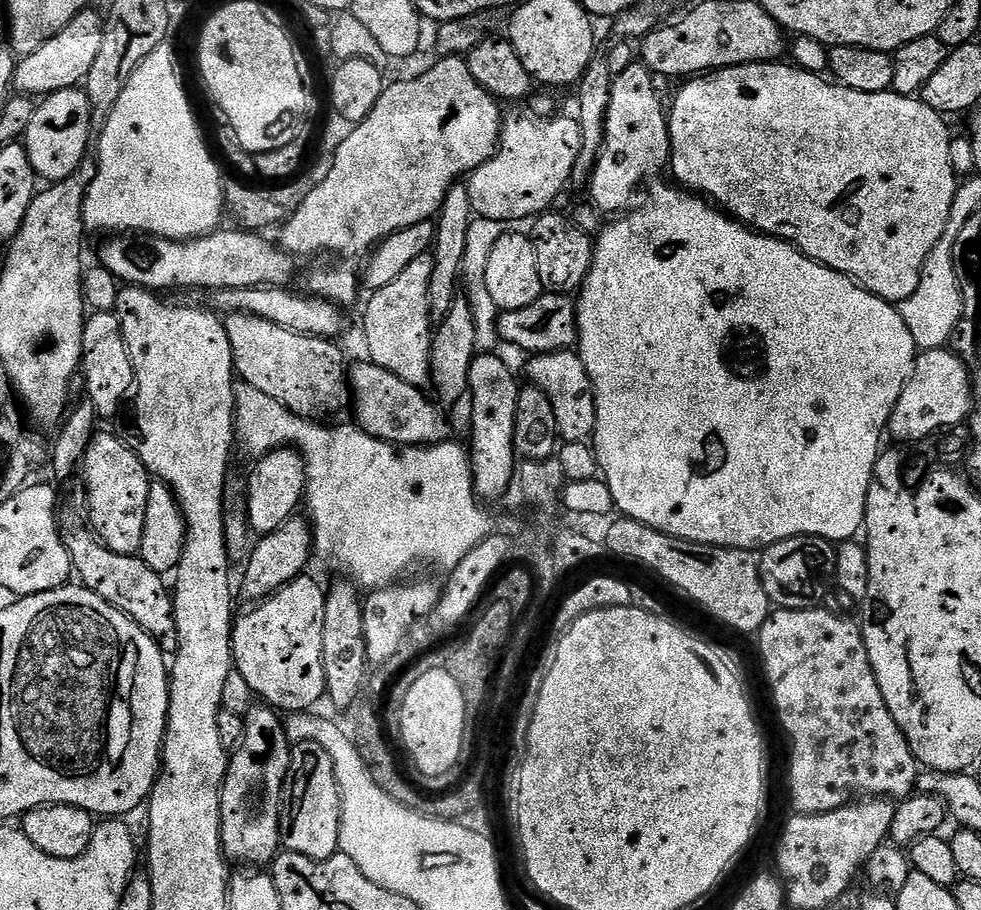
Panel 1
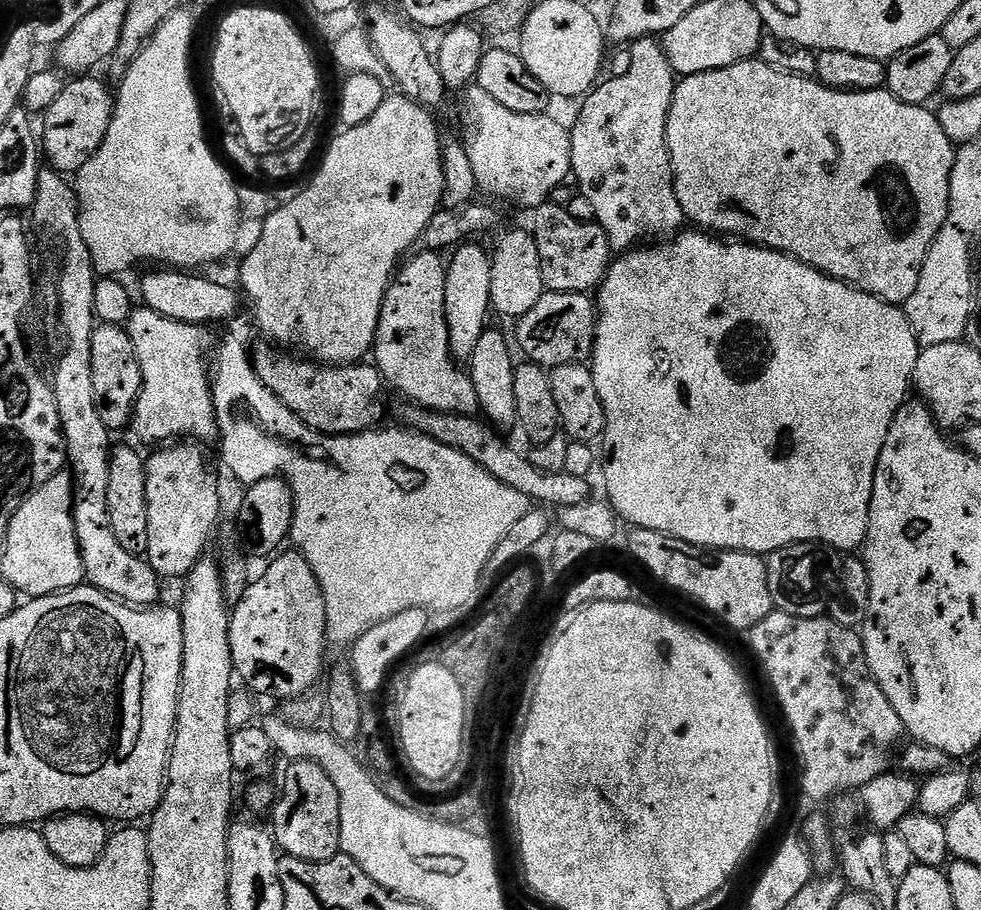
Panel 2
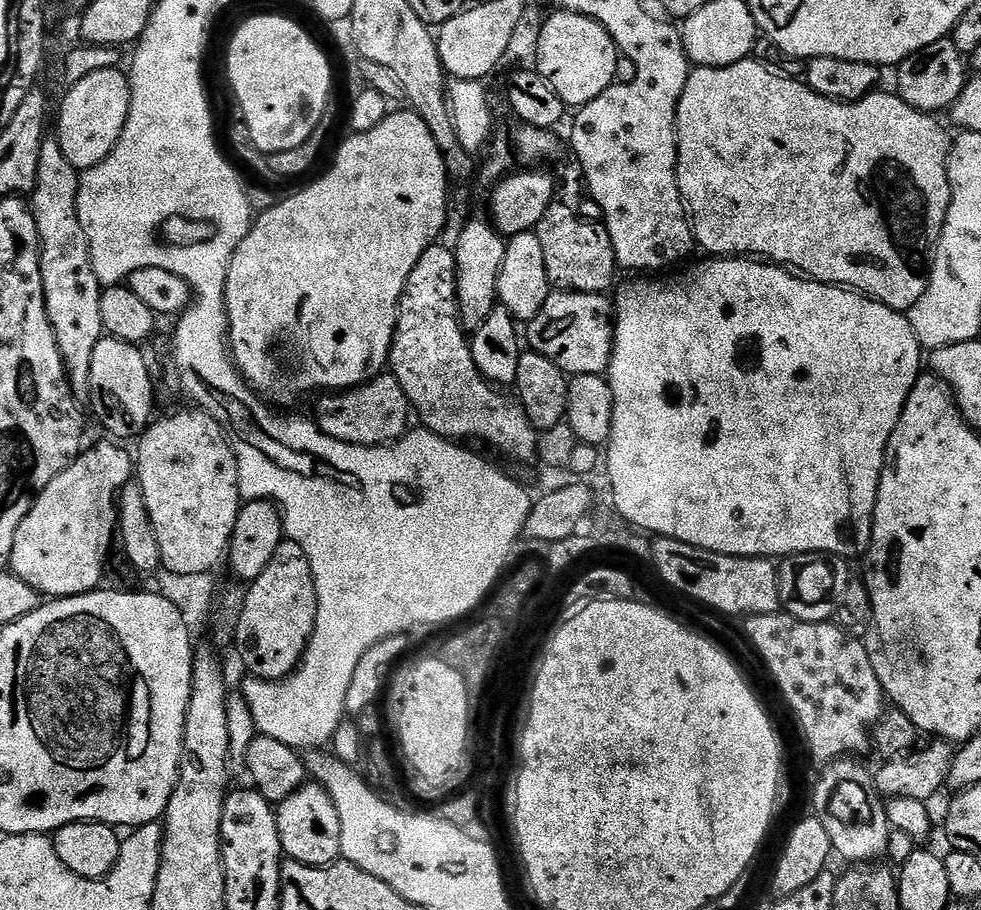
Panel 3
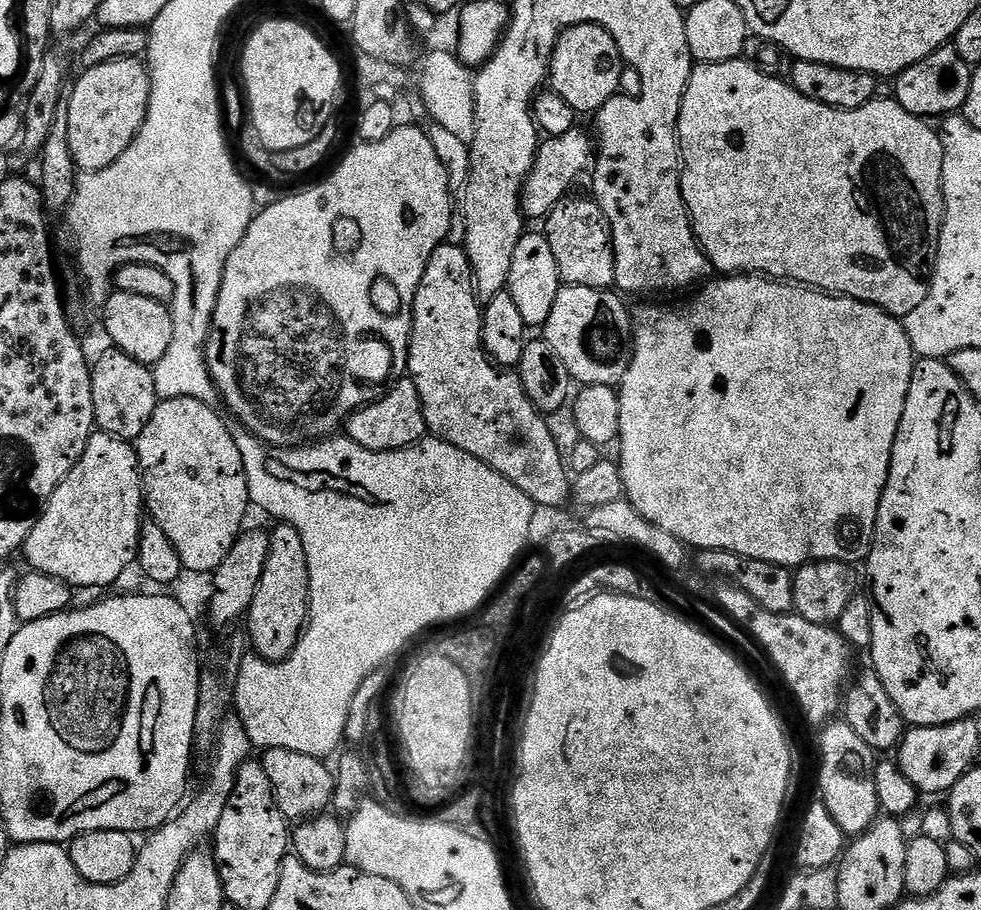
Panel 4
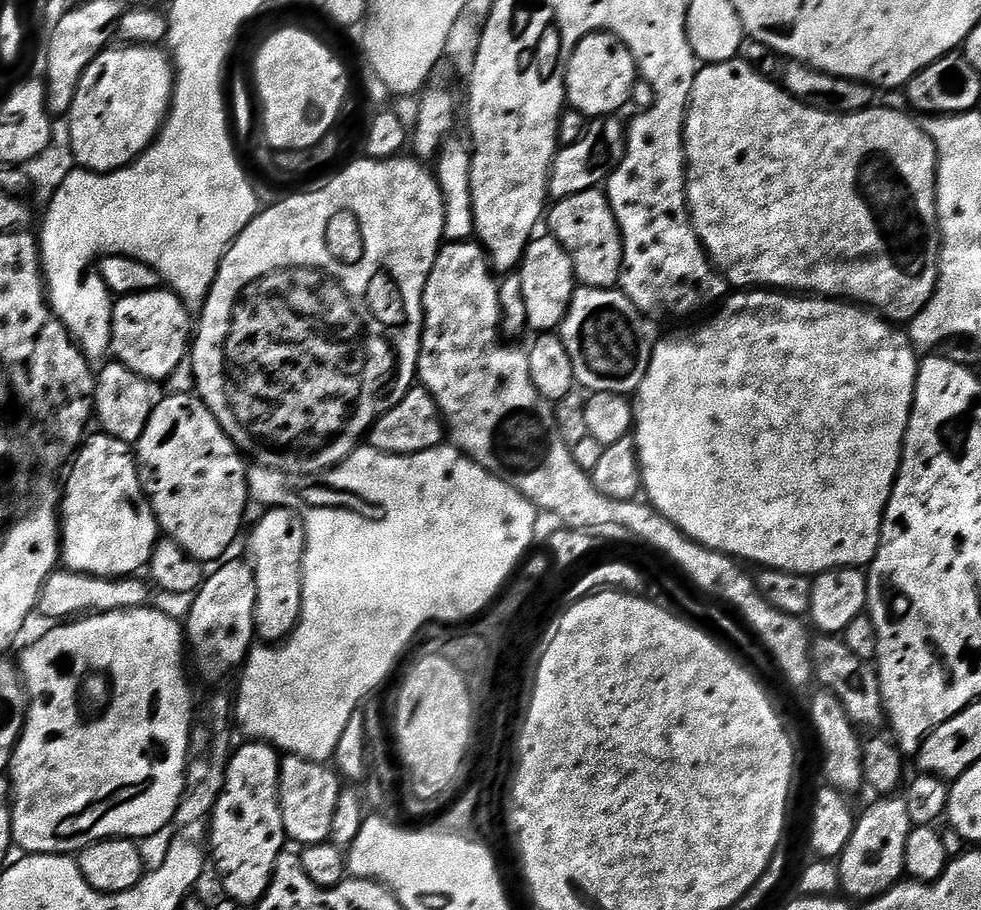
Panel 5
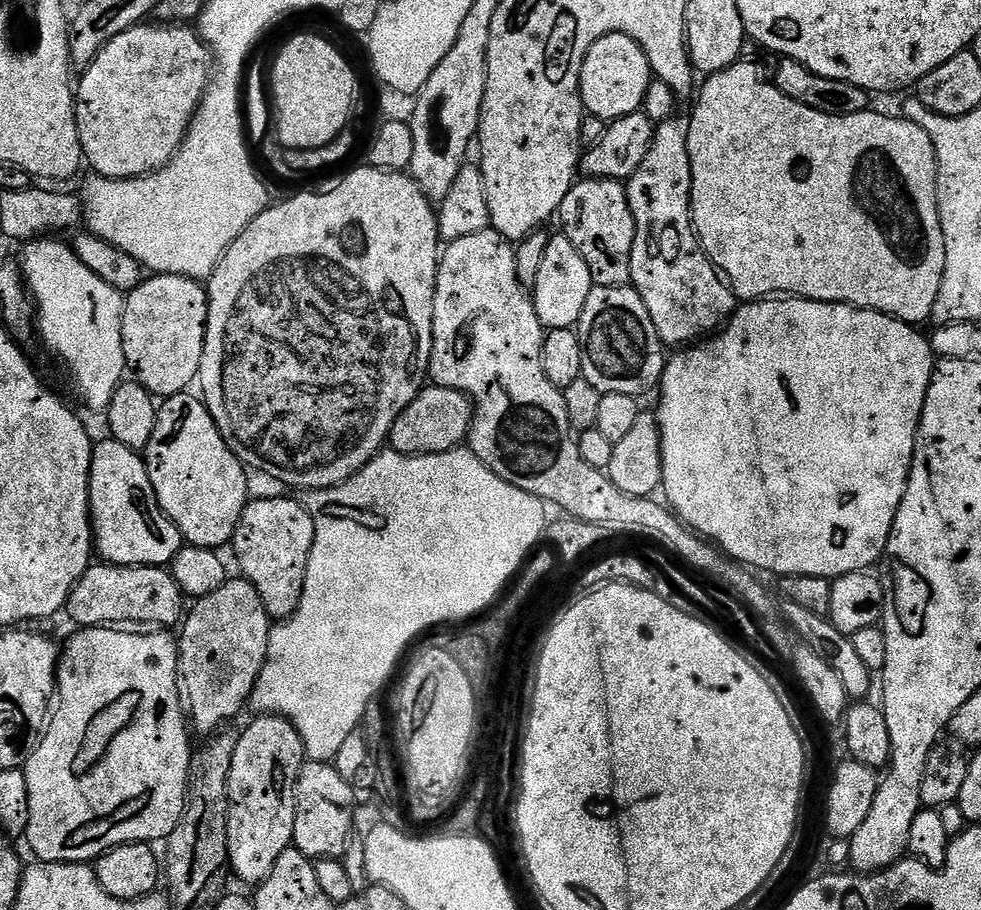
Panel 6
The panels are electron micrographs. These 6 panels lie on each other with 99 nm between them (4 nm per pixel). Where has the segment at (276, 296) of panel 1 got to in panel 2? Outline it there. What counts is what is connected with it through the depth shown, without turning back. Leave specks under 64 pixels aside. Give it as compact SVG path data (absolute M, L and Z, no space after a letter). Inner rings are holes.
M152 270L140 280L140 296L143 307L162 314L162 318L174 318L174 322L186 322L201 326L213 326L223 320L232 320L240 308L241 297L235 287L227 288L216 280L207 280L204 274L192 270Z

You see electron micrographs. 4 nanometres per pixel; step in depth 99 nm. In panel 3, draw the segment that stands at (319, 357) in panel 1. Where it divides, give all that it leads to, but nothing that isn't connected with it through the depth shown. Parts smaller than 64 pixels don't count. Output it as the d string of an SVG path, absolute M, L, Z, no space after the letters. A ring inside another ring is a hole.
M381 374L367 380L359 388L349 388L323 397L320 404L318 427L330 438L363 448L373 448L379 444L392 444L409 431L410 405L398 378L391 374Z

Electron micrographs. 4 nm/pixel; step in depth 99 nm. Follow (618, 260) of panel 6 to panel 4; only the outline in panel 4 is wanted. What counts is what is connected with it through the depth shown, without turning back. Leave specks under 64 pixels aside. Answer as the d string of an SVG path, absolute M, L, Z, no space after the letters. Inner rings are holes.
M572 199L559 200L542 224L550 250L554 250L554 259L558 261L560 279L568 286L611 289L616 282L616 259L612 249L612 233L608 230L604 212L596 205L595 199Z

